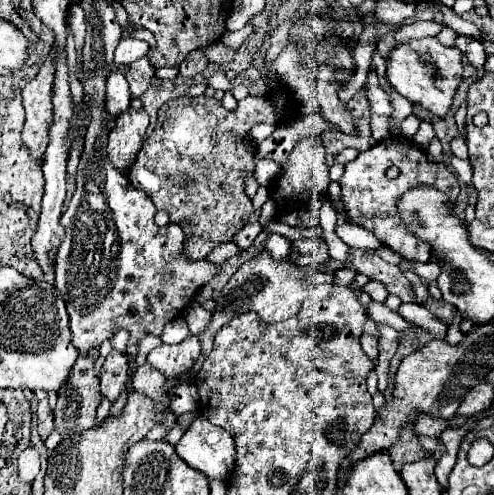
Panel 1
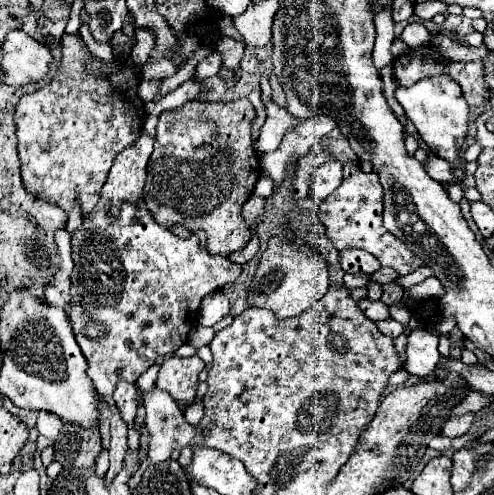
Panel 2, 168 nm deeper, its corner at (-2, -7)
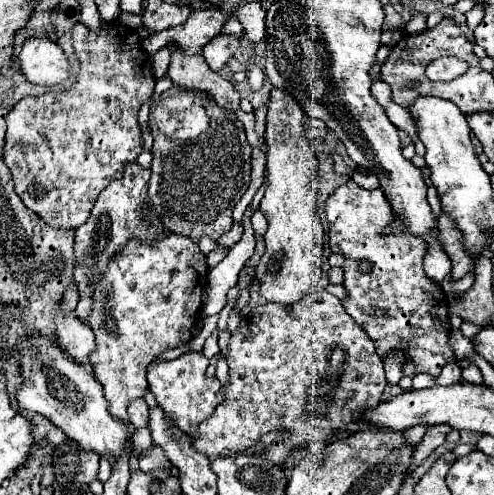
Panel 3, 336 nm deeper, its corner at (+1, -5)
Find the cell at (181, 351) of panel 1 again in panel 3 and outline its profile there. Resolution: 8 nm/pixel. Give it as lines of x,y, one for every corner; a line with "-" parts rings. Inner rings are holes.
185,353
173,361
151,363
147,369
149,389
155,395
159,407
167,411
173,417
175,425
187,435
195,435
199,423
207,419
217,407
217,403
221,401
223,385
217,379
205,377
207,365
209,365
209,359
203,357
203,353

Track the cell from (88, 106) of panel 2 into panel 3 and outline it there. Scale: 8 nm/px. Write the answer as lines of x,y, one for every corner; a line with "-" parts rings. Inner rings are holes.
113,21
113,25
103,25
101,31
95,35
91,33
85,25
77,23
73,27
73,49
75,49
75,55
77,59
81,61
81,67
79,67
79,75
75,79
75,83
65,89
65,91
51,91
51,93
43,93
39,97
23,97
9,113
7,113
7,143
5,143
5,163
7,167
11,169
11,175
13,175
13,181
15,181
15,191
17,195
23,199
23,203
35,211
39,217
43,217
47,223
51,225
57,225
57,227
65,227
65,229
77,229
87,217
89,217
89,211
97,199
97,195
105,189
105,185
111,181
111,179
117,179
121,177
121,167
125,165
125,161
135,161
143,149
143,139
141,139
141,127
139,127
139,121
137,121
137,113
139,113
139,107
153,95
153,87
155,87
155,79
151,75
151,57
147,57
143,51
141,51
141,39
137,37
135,29
129,29
125,25
121,25
119,21

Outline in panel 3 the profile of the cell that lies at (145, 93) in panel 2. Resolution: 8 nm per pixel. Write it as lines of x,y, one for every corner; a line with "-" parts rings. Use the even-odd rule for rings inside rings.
163,47
159,49
153,57
151,57
151,67
153,67
153,77
155,79
161,79
167,75
167,67
169,67
169,49

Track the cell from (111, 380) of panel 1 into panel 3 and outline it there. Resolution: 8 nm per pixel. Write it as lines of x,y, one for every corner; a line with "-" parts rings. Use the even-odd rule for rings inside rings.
133,399
127,407
129,411
129,423
139,429
139,427
147,427
147,421
149,421
149,409
145,405
143,399

